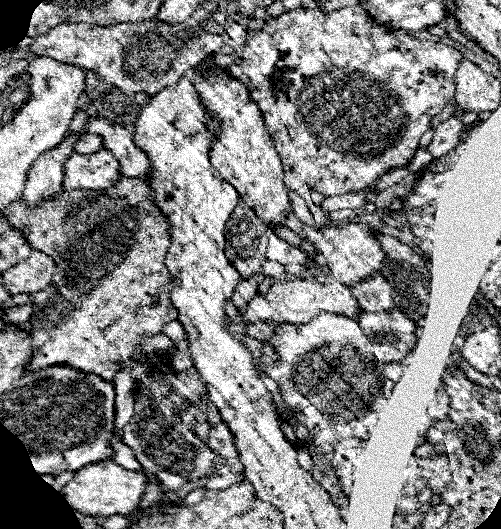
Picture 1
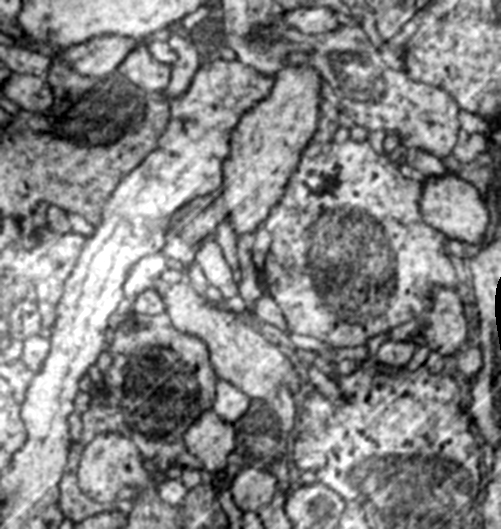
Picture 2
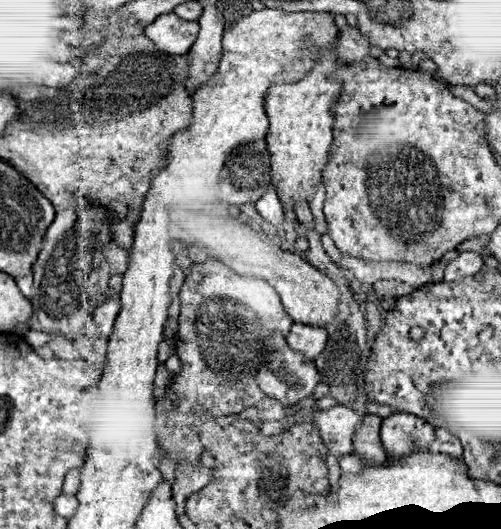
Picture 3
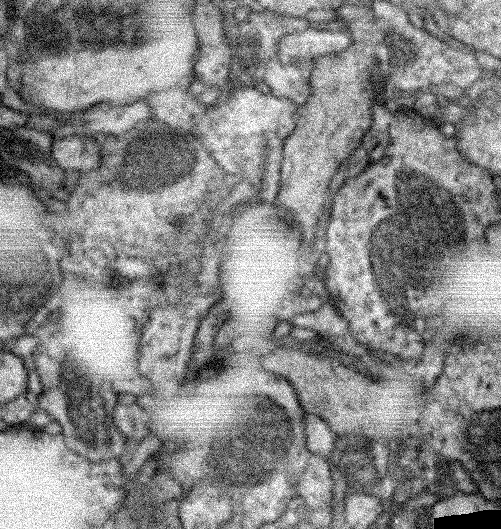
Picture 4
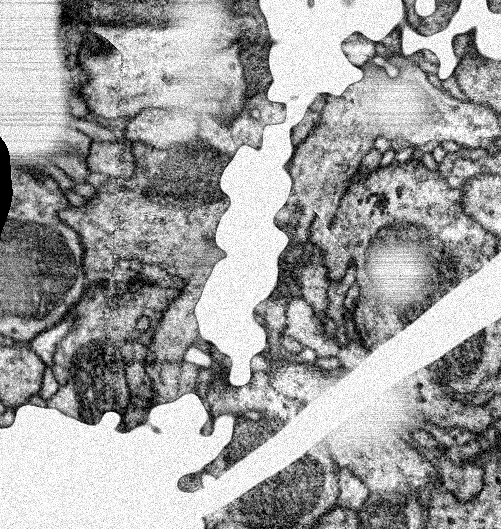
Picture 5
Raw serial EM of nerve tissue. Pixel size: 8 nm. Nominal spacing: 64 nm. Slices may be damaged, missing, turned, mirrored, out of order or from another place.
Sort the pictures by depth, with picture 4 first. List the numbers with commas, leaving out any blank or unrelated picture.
4, 5, 2, 1, 3

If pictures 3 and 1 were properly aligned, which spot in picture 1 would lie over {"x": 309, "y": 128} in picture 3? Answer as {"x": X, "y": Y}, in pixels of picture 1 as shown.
{"x": 260, "y": 162}

